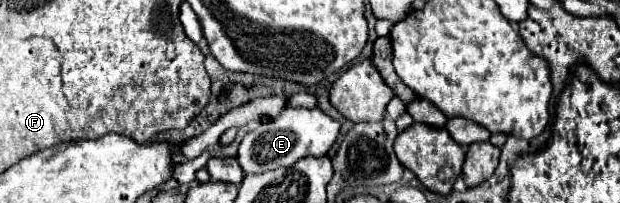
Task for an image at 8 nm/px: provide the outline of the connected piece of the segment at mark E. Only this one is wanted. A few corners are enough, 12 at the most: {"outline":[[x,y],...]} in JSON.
{"outline":[[318,107],[284,109],[244,135],[244,173],[326,155],[340,123]]}

